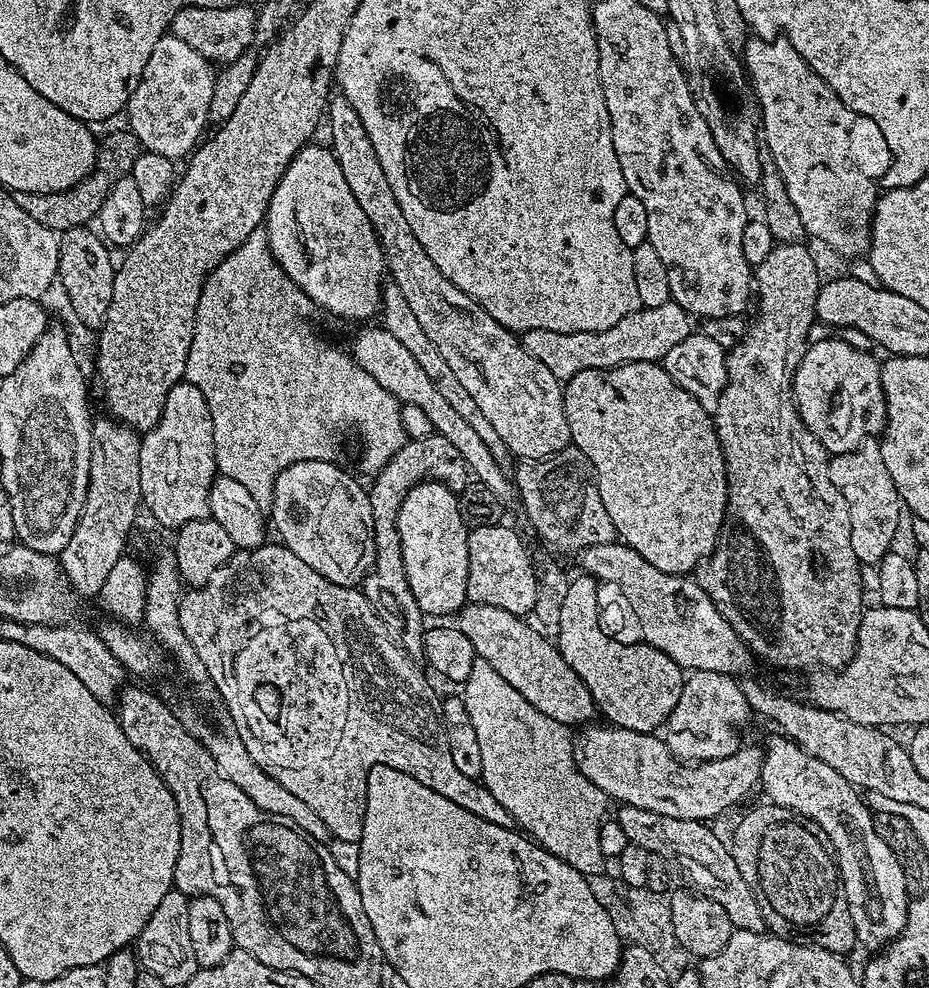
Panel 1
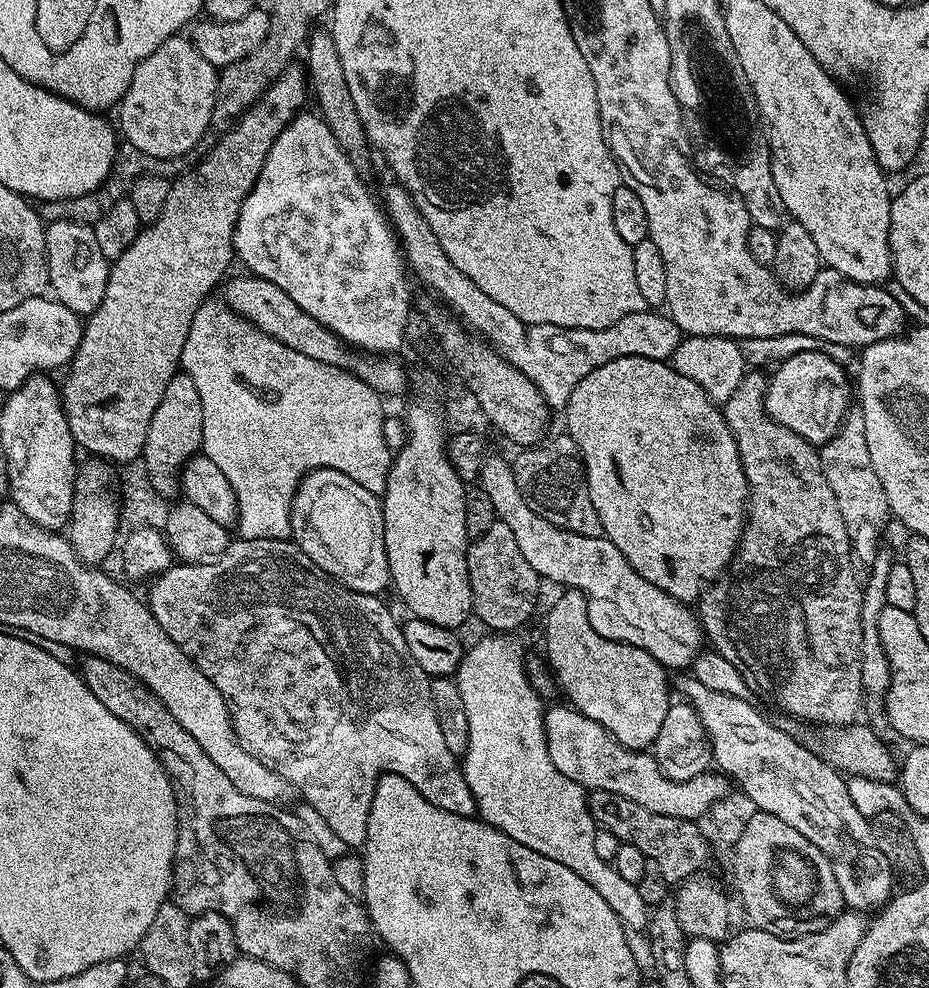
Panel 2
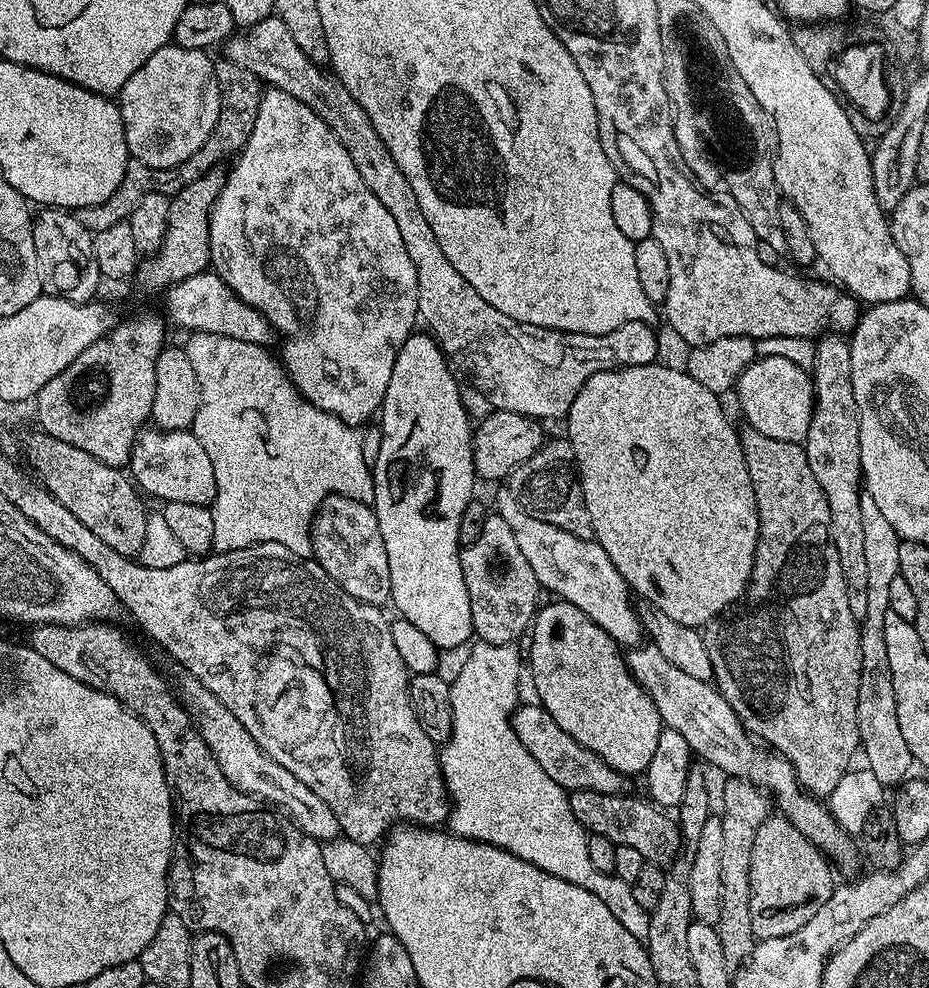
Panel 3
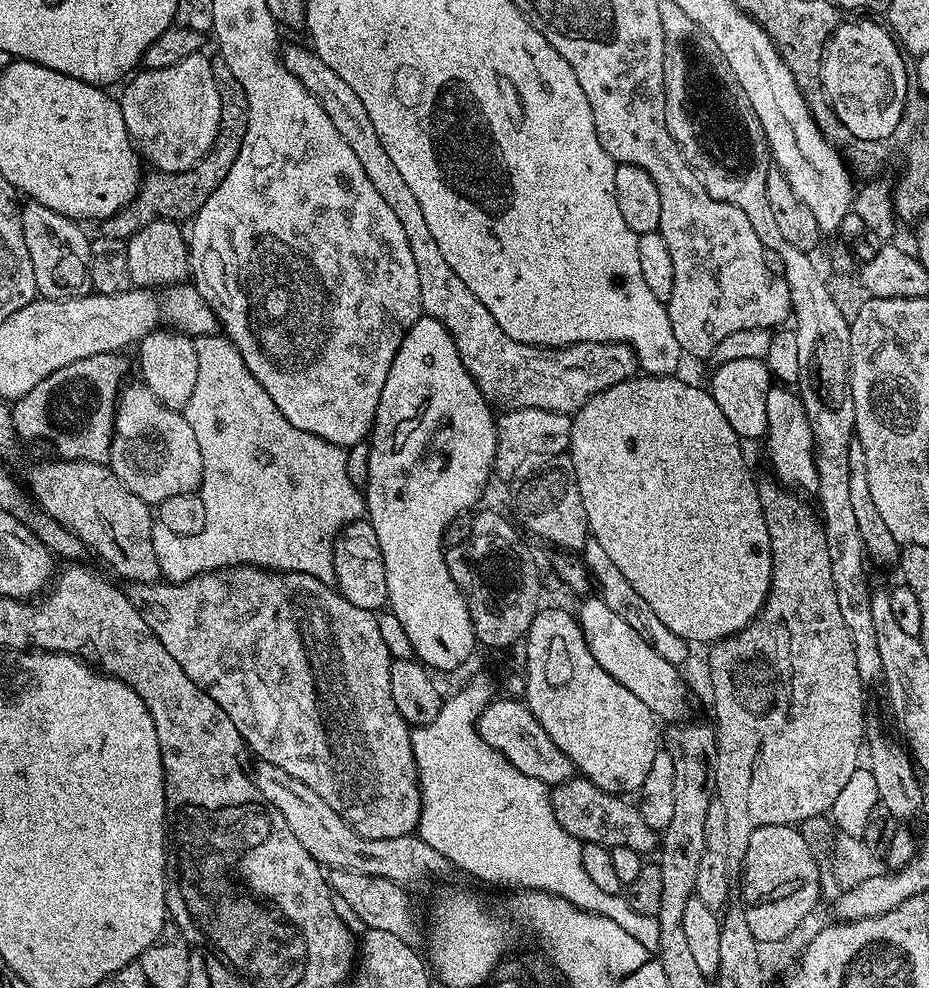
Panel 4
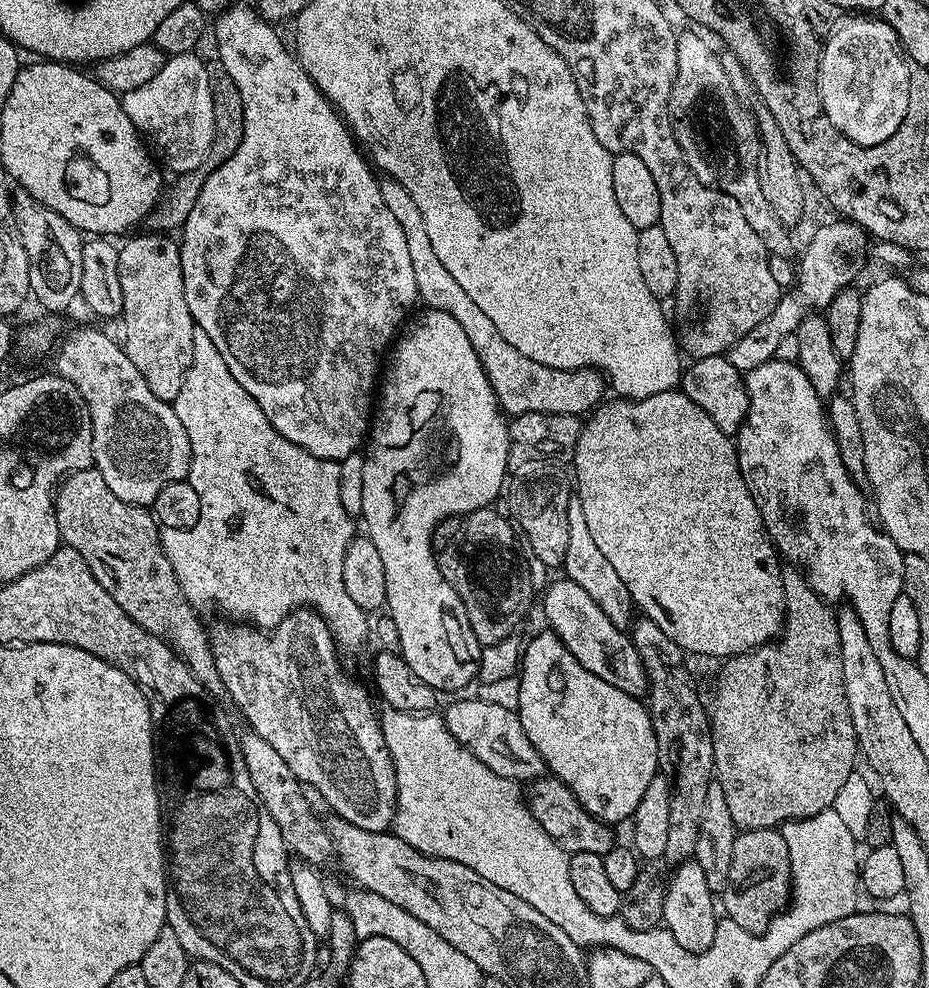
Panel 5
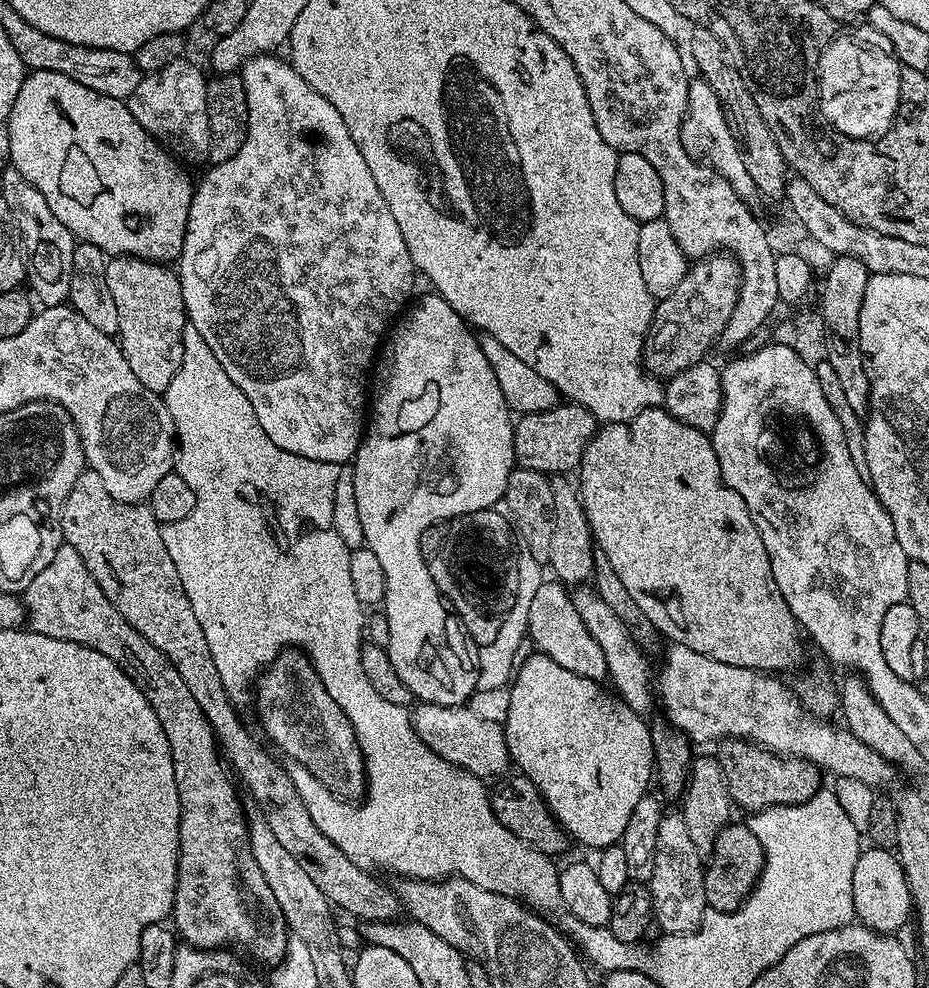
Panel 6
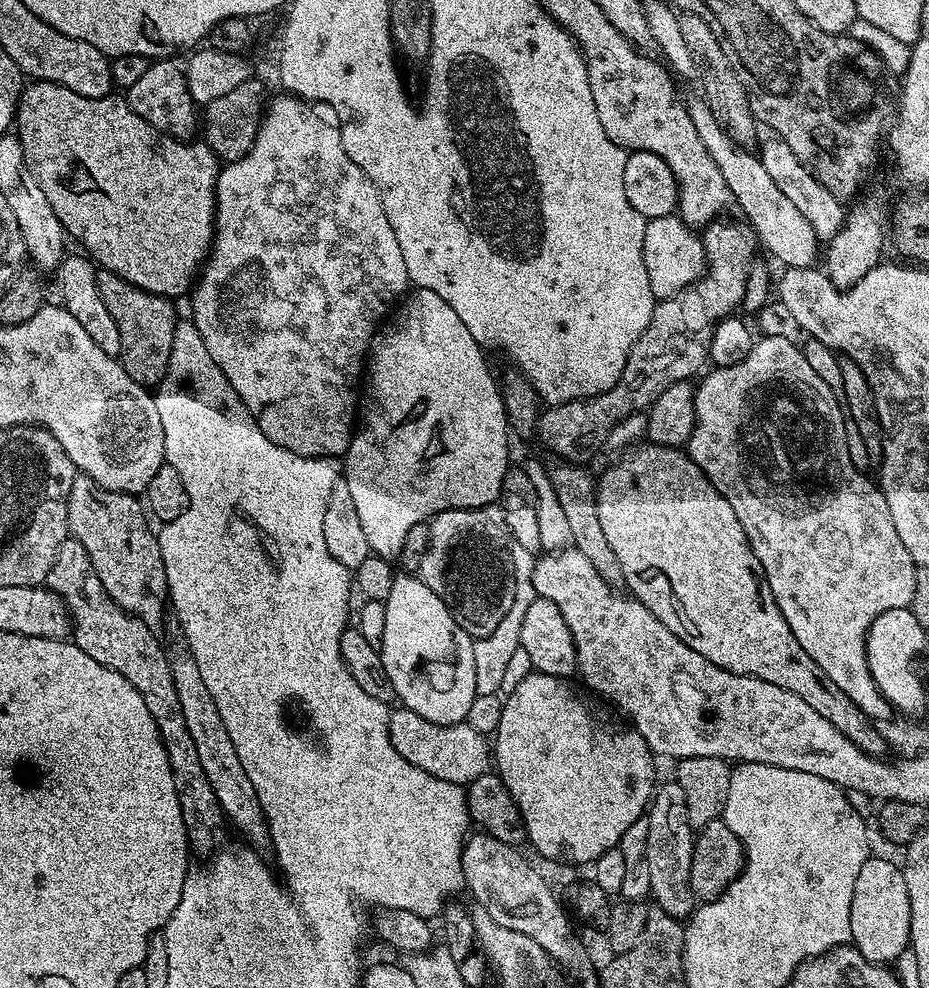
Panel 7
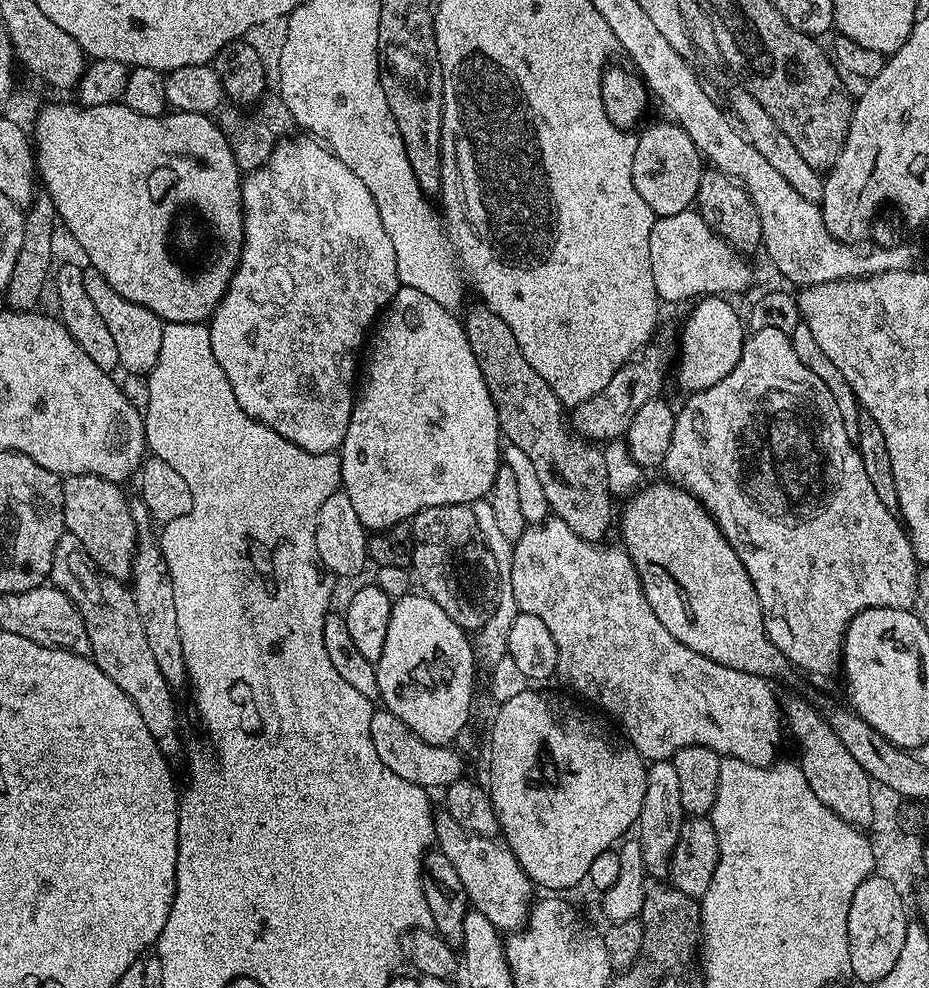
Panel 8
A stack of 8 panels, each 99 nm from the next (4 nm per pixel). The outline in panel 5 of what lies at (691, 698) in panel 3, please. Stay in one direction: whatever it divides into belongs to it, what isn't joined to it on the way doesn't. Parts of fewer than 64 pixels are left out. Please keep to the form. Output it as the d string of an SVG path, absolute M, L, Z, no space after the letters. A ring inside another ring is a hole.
M560 578L550 584L543 589L544 616L550 631L564 643L570 654L574 654L574 658L578 658L578 662L582 662L582 666L586 666L586 670L590 670L590 674L598 674L602 682L610 682L610 686L618 686L618 690L626 694L643 697L648 691L648 675L638 650L632 645L631 635L614 626L598 603L576 582Z

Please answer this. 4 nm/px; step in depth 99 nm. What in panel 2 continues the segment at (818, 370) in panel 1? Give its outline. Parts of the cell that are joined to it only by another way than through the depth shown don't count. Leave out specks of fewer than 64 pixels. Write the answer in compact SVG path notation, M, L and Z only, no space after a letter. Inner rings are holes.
M822 351L804 352L786 357L775 365L776 373L767 377L768 389L764 391L764 408L768 411L768 417L786 430L794 430L803 440L808 440L813 446L825 444L832 435L839 430L840 423L850 411L848 405L848 388L850 392L850 376L846 368L835 361L834 357L826 355Z

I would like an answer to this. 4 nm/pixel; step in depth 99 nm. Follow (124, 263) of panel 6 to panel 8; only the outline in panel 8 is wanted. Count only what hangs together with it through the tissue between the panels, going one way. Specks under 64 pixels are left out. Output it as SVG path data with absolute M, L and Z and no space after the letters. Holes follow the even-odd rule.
M94 267L83 269L86 295L90 302L94 302L98 314L106 321L110 335L114 337L114 346L118 349L118 362L123 371L128 371L132 376L147 377L154 370L158 362L158 350L162 350L162 330L165 321L158 314L146 310L146 306L138 306L138 302L130 302L130 298L122 298L102 274Z

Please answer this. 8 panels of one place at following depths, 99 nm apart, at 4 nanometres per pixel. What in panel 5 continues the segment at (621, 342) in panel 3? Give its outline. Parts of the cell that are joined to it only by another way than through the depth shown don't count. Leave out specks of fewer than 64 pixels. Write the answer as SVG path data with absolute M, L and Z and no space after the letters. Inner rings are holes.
M391 178L381 179L380 189L390 214L394 214L398 226L402 226L402 234L406 234L406 247L414 269L414 286L419 303L424 308L451 314L461 324L466 338L470 338L470 346L474 346L474 354L478 354L478 362L482 362L482 370L486 370L486 378L494 390L496 401L509 417L515 418L527 412L583 417L605 399L606 380L597 369L554 370L514 350L514 346L510 346L510 342L506 342L506 338L498 334L498 329L494 327L494 322L490 322L490 318L486 318L486 313L478 306L474 306L470 294L466 294L466 290L458 286L458 282L451 277L450 270L442 266L438 254L434 254L430 234L426 234L426 221L422 218L422 210L418 210L414 198L410 198L406 189Z

